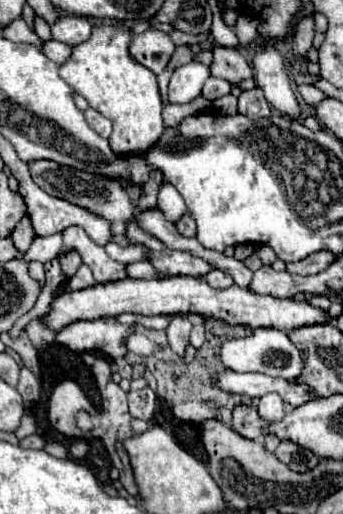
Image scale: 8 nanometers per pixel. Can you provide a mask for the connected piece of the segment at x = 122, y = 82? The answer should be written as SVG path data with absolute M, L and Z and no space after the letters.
M95 25L93 35L73 47L73 55L59 67L59 75L79 93L89 105L113 121L109 145L115 155L129 159L131 155L145 155L157 139L165 133L163 103L157 93L157 77L147 67L139 65L129 55L131 35L117 25Z

